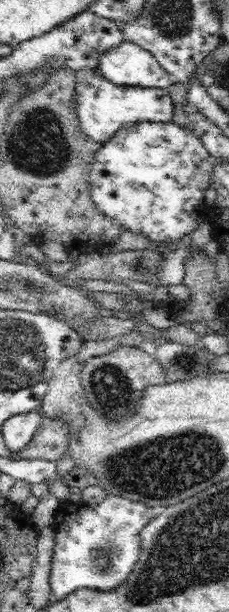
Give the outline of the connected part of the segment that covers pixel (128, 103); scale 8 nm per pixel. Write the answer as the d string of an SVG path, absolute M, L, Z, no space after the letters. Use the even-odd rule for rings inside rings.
M97 67L96 72L90 69L85 77L80 81L75 81L75 107L76 121L79 122L79 129L88 138L94 141L106 142L113 138L118 130L123 127L137 124L138 122L173 122L174 102L170 92L164 88L144 88L142 86L118 86L110 82L106 77L100 75L100 69Z

